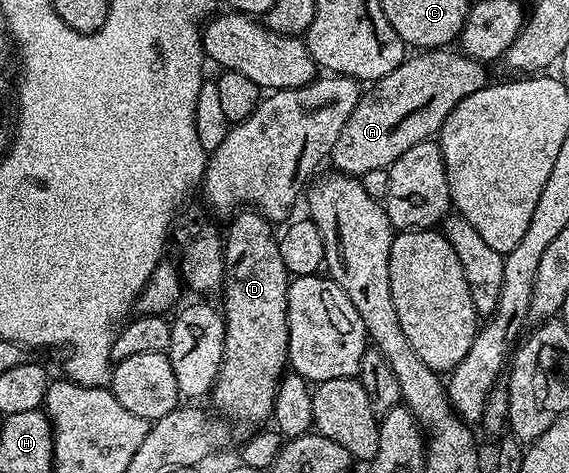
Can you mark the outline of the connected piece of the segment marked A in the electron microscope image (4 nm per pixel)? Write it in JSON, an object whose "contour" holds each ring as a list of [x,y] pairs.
{"contour":[[[423,49],[404,58],[393,73],[374,80],[372,91],[364,90],[357,109],[341,128],[341,137],[329,156],[336,172],[362,177],[369,169],[390,168],[401,153],[426,139],[434,140],[453,109],[469,93],[488,86],[486,62],[464,55],[459,49]]]}

